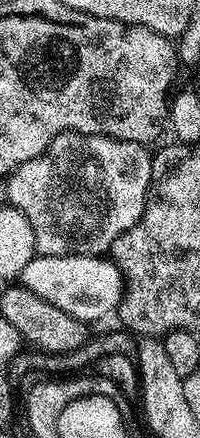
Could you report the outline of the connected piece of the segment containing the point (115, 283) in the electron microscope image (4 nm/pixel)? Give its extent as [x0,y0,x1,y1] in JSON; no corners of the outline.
[20,254,124,324]

